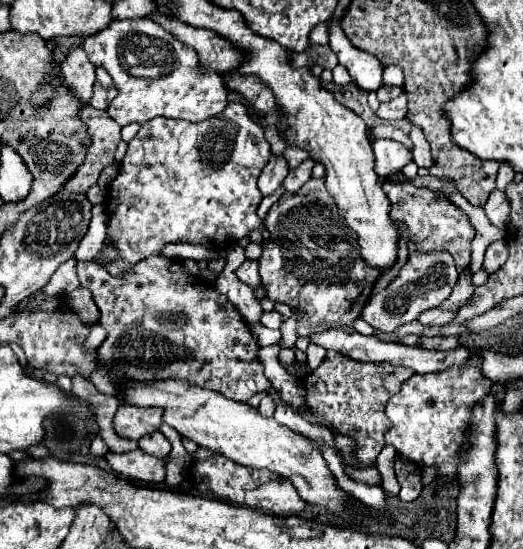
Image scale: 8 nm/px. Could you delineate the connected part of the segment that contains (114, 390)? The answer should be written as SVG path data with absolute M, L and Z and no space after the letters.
M149 256L121 276L109 274L99 262L77 262L77 276L81 286L91 290L95 304L99 306L99 324L107 330L105 342L97 348L97 368L91 372L95 388L109 396L119 396L127 382L151 382L151 380L185 380L193 386L221 392L225 398L247 402L257 392L267 392L276 405L273 417L279 424L289 427L308 438L324 442L335 451L345 474L355 482L367 486L381 486L383 478L377 468L355 470L343 464L341 452L336 447L329 429L313 425L284 403L273 388L271 380L257 364L257 342L251 336L243 316L219 294L209 282L205 284L197 276L183 272L179 260L165 256Z

